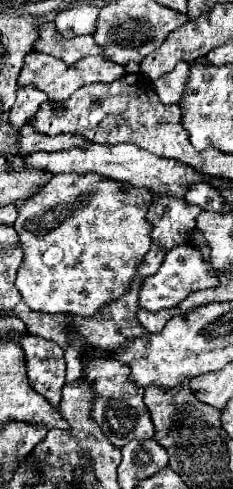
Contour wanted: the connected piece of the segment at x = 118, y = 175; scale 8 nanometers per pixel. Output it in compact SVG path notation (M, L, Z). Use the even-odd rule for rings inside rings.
M86 142L84 148L70 148L70 150L60 150L60 152L34 152L32 156L24 156L24 166L32 168L32 170L46 170L50 174L98 172L112 180L130 182L132 186L146 186L156 196L160 196L160 194L184 196L192 184L196 184L204 178L200 172L196 172L194 168L190 168L186 164L178 164L176 160L160 160L158 156L144 152L142 148L136 148L134 144L108 146L108 144Z

